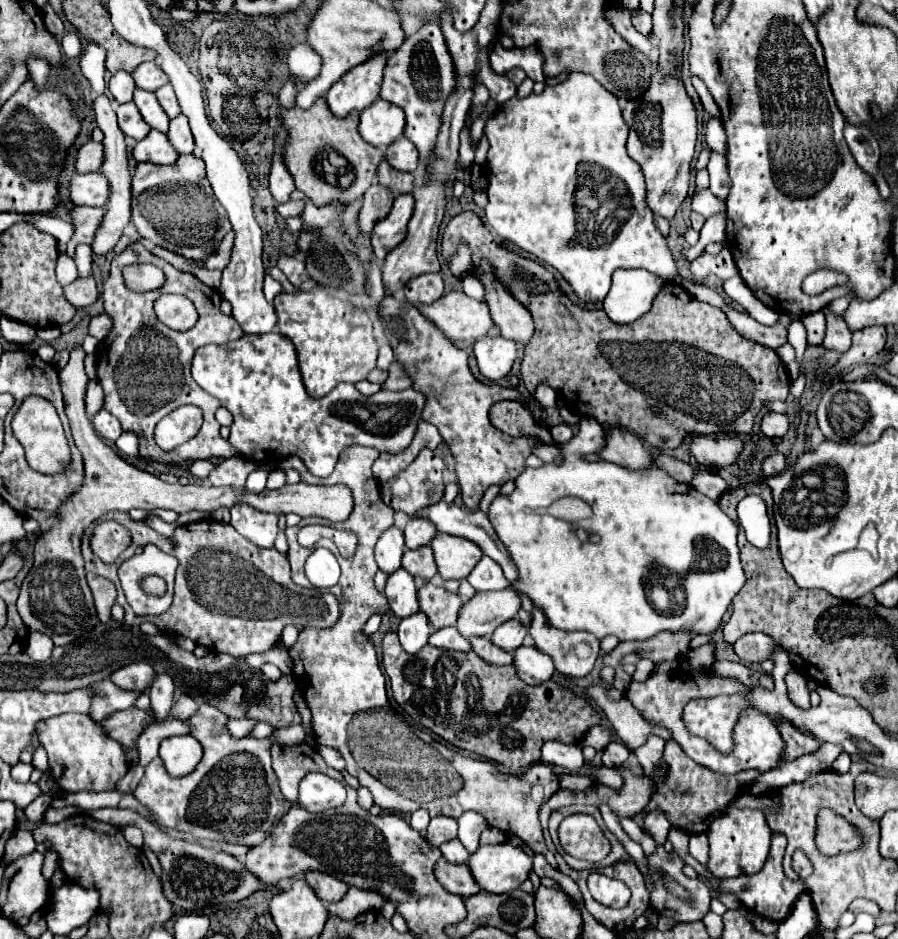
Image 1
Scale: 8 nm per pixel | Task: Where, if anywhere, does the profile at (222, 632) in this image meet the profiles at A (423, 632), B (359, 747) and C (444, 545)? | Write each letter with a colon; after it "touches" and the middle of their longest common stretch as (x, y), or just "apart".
A: apart
B: touches (326, 627)
C: apart

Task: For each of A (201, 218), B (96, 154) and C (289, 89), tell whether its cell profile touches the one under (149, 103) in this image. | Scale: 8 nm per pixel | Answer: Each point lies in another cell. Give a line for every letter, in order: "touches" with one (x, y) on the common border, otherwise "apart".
A: apart
B: apart
C: apart

